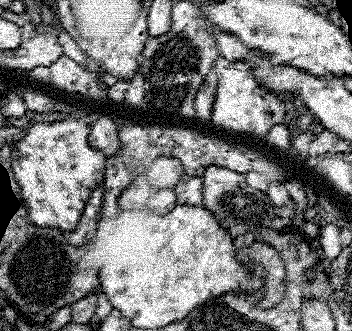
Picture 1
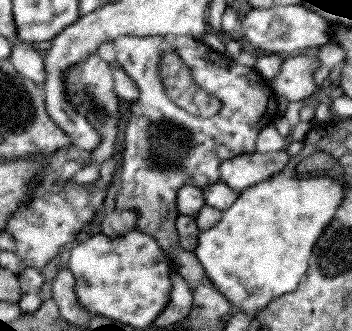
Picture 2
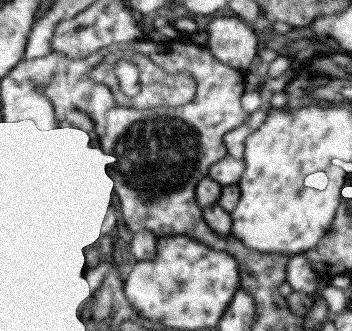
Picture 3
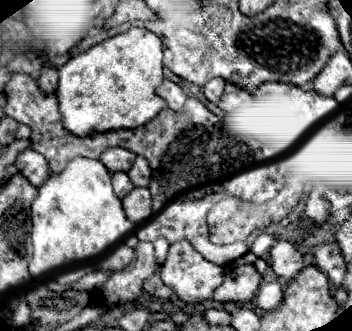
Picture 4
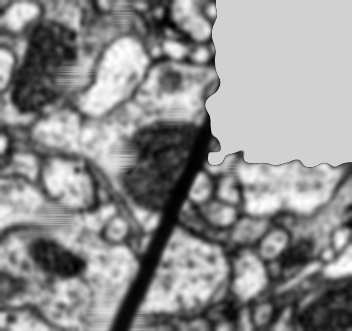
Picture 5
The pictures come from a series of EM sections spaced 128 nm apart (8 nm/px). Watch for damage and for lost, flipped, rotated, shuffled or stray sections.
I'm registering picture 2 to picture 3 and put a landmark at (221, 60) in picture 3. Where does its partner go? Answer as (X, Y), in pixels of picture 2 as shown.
(264, 92)

